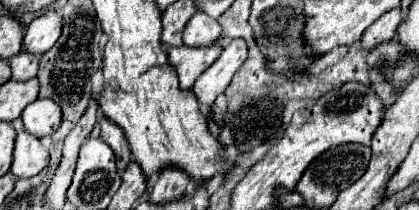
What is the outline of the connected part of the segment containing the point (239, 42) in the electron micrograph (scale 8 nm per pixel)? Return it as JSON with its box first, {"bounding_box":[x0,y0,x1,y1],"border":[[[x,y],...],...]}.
{"bounding_box":[192,38,248,106],"border":[[[242,38],[230,40],[230,44],[226,48],[222,48],[220,58],[194,82],[192,92],[198,98],[198,102],[212,106],[216,96],[226,90],[232,76],[244,64],[246,56],[248,56],[246,42]]]}

